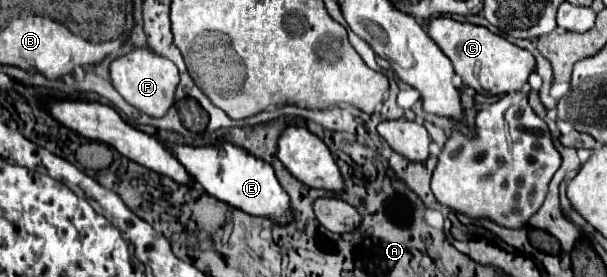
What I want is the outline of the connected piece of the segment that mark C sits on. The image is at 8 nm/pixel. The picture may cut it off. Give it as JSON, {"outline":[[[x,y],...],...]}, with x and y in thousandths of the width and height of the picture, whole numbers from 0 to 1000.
{"outline":[[[723,58],[707,83],[707,126],[743,213],[746,249],[759,278],[763,307],[779,314],[786,336],[825,343],[862,329],[868,314],[871,271],[881,256],[881,206],[871,184],[839,155],[825,126],[809,119],[802,97]]]}

